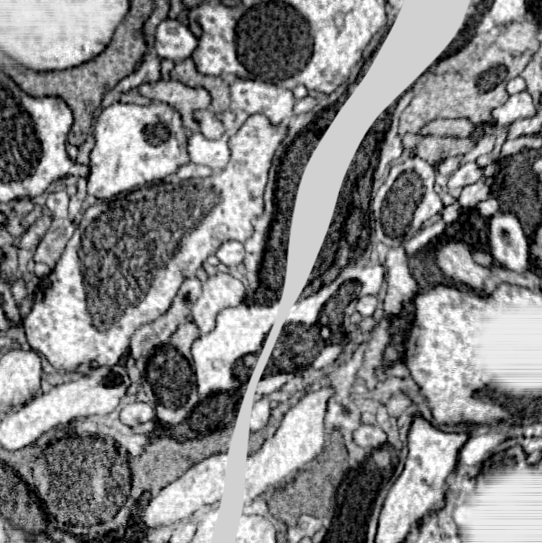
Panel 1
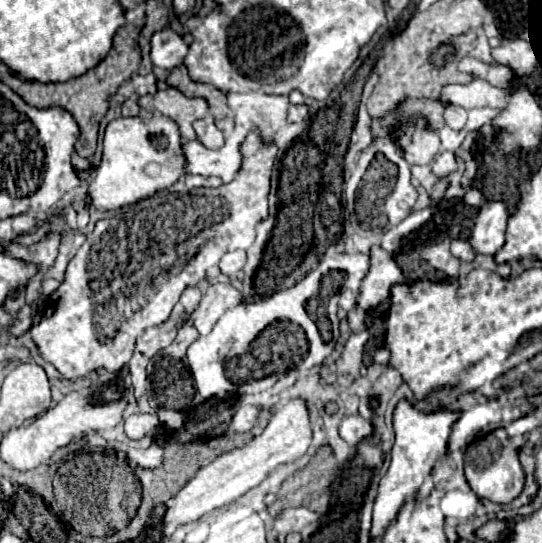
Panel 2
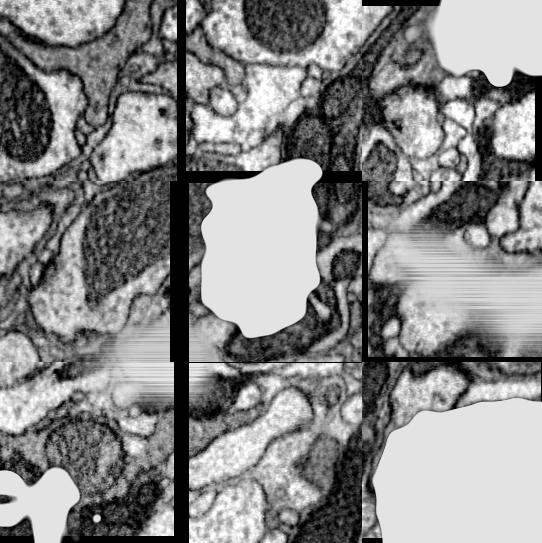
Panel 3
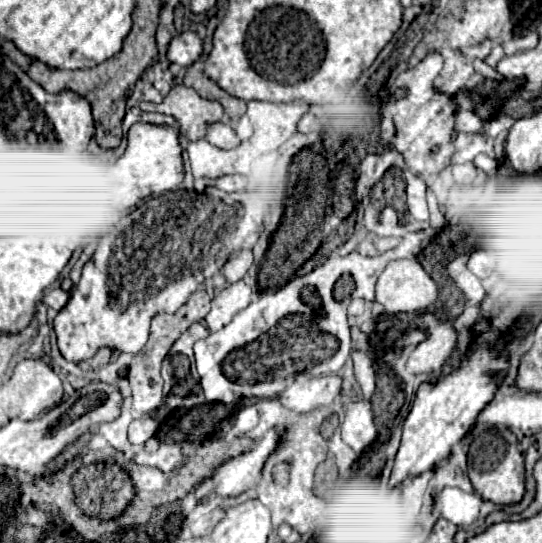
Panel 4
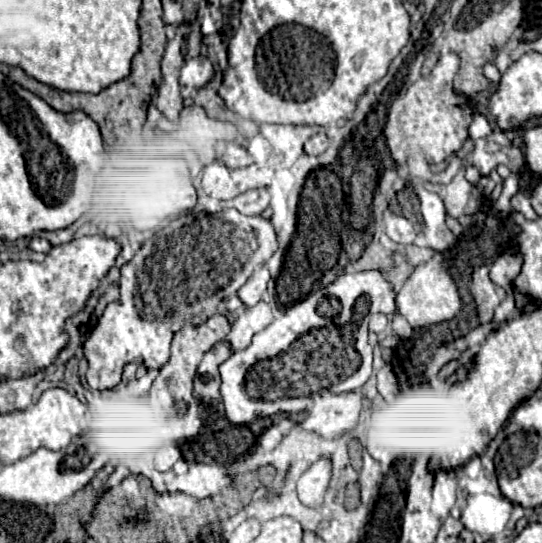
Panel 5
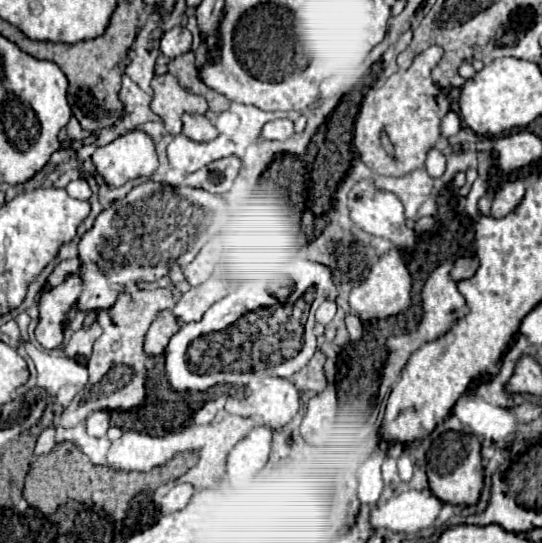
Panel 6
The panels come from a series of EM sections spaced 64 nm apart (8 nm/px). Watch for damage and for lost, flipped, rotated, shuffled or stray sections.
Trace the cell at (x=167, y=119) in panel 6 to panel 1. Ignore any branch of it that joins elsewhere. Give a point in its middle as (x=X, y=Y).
(x=187, y=101)

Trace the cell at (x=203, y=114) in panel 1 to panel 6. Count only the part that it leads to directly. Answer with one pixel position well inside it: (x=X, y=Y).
(x=197, y=127)

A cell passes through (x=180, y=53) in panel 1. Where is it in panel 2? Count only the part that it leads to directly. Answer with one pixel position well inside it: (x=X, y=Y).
(x=168, y=50)

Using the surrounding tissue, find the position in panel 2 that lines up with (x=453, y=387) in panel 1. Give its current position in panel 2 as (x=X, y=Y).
(x=424, y=373)

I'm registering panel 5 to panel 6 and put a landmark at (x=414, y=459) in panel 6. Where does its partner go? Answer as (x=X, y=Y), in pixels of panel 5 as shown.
(x=481, y=460)

